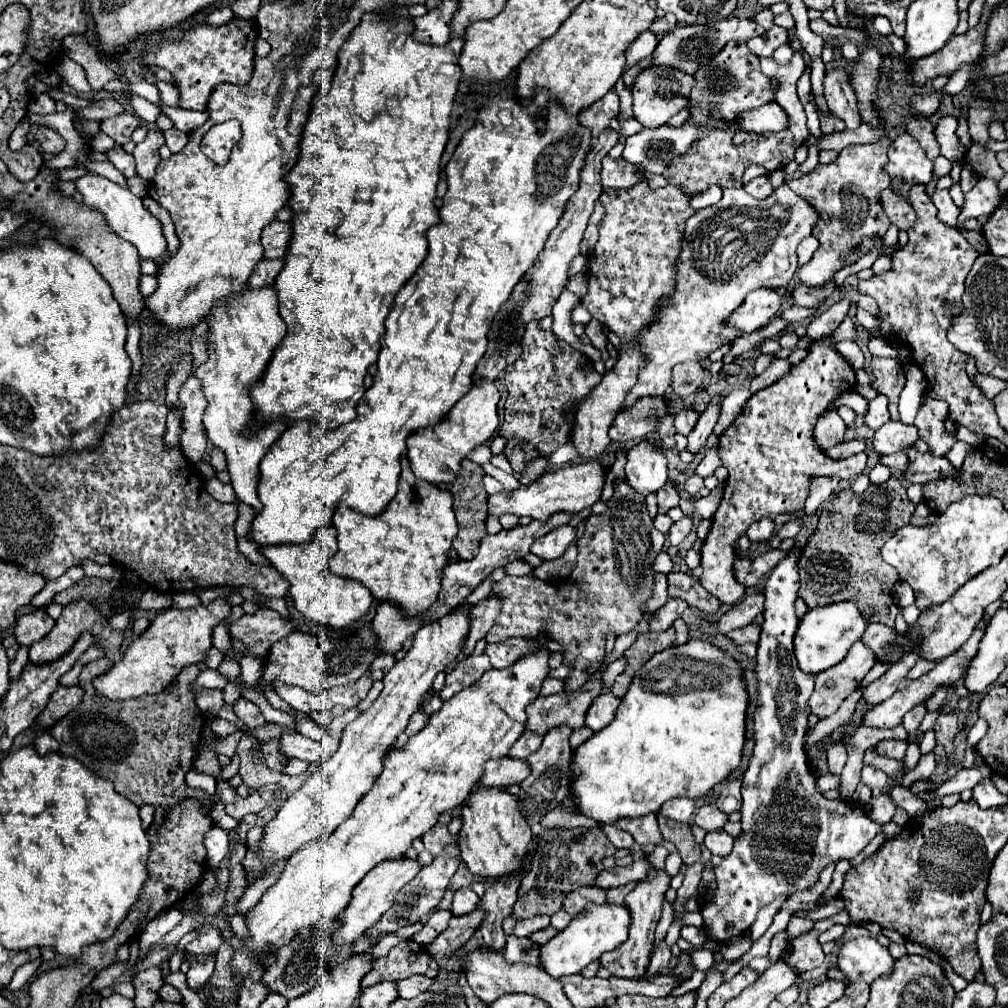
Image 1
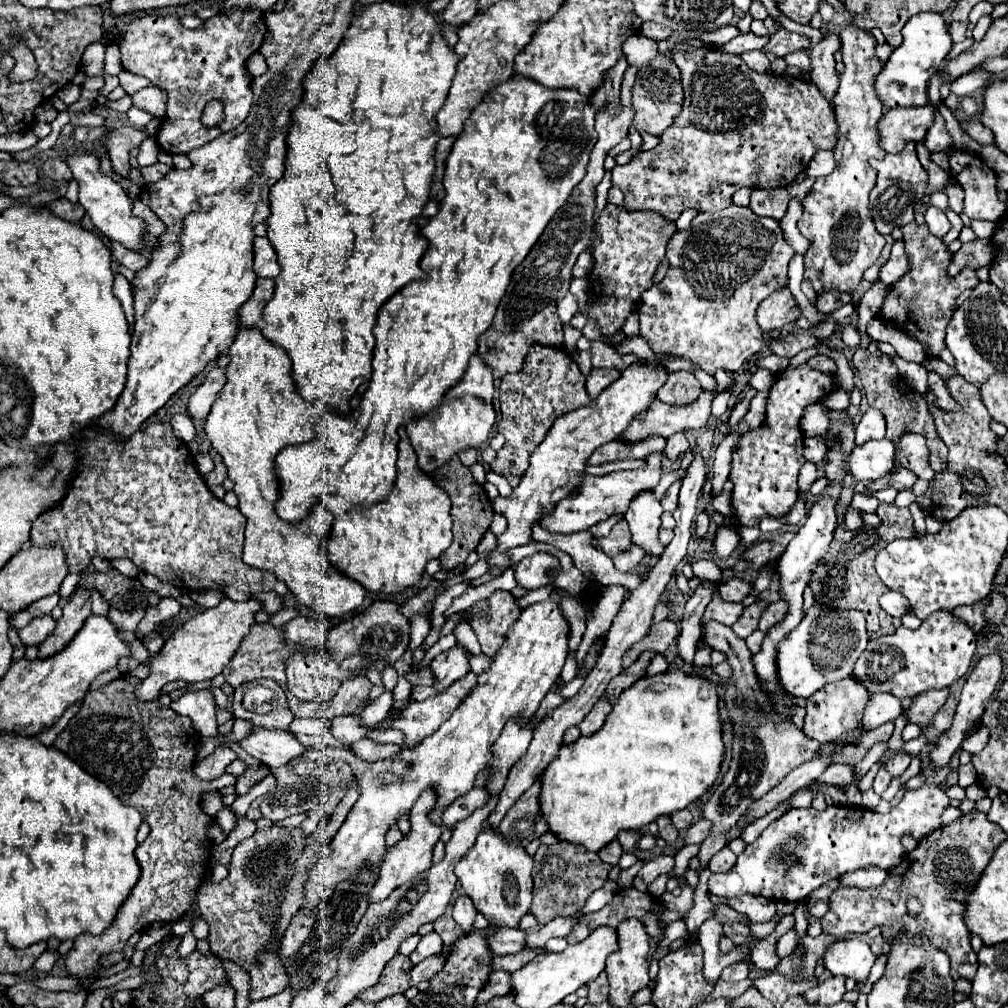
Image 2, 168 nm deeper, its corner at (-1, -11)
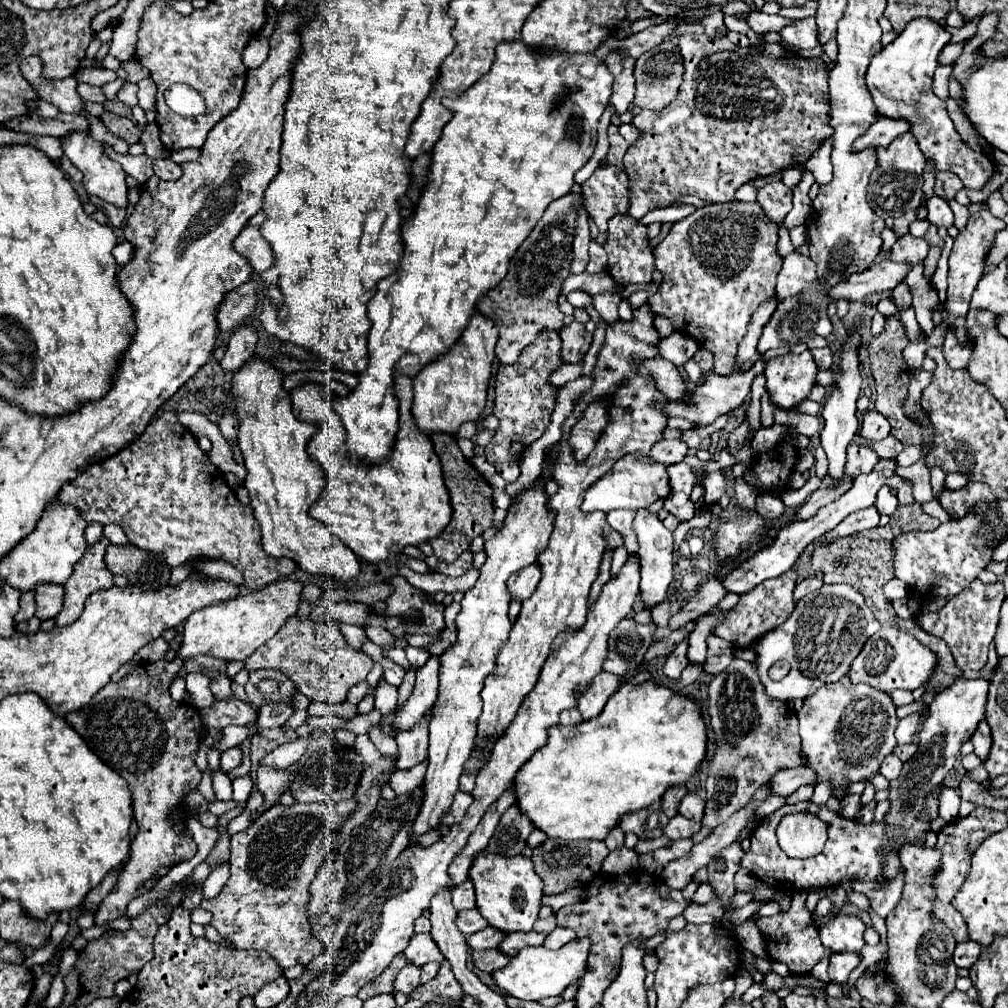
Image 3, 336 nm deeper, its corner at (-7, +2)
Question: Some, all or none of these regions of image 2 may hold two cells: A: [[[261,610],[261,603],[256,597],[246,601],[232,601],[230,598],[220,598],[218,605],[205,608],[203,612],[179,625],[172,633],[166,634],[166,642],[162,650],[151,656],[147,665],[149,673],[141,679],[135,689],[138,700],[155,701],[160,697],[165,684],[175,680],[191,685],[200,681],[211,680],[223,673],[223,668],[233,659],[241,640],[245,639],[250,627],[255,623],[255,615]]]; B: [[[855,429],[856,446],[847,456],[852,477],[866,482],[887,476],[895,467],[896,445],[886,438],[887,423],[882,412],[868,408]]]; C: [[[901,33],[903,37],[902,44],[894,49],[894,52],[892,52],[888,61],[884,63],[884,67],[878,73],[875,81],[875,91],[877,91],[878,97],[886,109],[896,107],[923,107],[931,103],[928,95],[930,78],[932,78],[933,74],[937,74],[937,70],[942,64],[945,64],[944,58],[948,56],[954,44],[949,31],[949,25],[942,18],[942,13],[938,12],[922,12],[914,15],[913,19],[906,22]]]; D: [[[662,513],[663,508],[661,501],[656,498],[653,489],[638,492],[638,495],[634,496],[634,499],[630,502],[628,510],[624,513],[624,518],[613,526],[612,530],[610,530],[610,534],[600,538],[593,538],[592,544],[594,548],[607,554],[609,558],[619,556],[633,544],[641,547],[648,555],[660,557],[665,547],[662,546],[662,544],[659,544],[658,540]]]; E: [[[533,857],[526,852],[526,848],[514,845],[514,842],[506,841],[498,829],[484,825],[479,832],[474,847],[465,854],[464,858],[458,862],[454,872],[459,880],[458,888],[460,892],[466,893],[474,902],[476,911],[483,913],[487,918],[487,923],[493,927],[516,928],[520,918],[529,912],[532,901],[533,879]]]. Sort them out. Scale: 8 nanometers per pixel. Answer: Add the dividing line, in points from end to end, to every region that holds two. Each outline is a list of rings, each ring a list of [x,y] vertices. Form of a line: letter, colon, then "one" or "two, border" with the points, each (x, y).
A: one
B: two, border (885, 437), (870, 439), (856, 445)
C: one
D: two, border (623, 519), (629, 527), (630, 539), (633, 543)
E: one

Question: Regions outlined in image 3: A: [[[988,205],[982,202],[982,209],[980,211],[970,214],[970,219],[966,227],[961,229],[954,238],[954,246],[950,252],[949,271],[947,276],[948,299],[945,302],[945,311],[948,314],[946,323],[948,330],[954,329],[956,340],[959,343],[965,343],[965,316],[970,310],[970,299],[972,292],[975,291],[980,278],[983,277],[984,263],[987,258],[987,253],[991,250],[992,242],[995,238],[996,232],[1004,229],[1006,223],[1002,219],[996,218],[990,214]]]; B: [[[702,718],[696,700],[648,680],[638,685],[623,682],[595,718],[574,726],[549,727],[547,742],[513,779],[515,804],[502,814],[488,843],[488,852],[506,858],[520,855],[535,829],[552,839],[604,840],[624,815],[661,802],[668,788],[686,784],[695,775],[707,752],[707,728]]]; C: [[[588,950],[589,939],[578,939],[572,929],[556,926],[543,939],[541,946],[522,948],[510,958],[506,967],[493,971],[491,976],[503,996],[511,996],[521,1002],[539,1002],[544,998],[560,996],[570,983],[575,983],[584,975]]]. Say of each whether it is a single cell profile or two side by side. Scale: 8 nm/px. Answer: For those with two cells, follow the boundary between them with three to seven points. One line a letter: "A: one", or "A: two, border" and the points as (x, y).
A: one
B: two, border (514, 804), (527, 816), (527, 819), (535, 828)
C: two, border (577, 938), (557, 949), (540, 946)

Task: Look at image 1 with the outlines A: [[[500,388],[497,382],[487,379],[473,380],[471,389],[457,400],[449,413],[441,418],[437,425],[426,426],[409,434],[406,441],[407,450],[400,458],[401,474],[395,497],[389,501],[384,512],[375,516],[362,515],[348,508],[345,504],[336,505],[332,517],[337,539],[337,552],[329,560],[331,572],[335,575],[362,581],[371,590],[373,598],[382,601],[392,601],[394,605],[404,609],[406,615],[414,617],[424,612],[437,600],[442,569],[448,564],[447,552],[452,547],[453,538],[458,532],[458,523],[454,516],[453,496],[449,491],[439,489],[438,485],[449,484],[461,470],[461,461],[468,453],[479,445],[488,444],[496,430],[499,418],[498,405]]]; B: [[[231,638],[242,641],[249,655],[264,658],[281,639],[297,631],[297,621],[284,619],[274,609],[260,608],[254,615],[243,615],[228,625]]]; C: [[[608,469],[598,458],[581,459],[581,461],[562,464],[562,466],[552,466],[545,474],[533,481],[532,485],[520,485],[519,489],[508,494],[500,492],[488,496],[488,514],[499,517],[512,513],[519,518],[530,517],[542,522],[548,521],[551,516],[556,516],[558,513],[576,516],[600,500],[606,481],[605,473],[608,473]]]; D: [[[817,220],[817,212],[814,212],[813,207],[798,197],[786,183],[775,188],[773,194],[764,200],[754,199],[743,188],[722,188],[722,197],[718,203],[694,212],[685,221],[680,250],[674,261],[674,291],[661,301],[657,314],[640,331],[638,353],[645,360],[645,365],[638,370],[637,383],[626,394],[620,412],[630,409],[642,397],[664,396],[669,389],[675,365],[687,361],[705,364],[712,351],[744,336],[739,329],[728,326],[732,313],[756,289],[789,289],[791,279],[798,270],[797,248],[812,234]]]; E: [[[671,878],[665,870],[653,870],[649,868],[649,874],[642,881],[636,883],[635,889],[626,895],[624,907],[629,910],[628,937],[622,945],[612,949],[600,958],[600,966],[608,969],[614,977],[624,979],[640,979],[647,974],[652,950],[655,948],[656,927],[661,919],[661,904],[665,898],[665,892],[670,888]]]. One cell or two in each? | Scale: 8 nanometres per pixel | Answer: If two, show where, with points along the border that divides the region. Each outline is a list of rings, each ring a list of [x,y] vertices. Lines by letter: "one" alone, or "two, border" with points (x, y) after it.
A: two, border (406, 452), (412, 472), (418, 478), (432, 482), (437, 486)
B: one
C: one
D: one
E: one

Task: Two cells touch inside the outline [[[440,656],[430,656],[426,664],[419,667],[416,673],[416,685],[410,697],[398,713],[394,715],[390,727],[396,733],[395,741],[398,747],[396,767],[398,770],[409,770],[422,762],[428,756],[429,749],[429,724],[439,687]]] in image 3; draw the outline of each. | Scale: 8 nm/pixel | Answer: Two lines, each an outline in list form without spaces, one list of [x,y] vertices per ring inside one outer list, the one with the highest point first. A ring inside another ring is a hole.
[[[430,656],[416,673],[416,685],[410,697],[394,715],[392,731],[408,731],[415,727],[427,711],[432,710],[439,687],[440,656]]]
[[[432,710],[426,712],[419,723],[408,731],[397,732],[395,741],[398,747],[396,767],[409,770],[428,756],[429,724]]]

